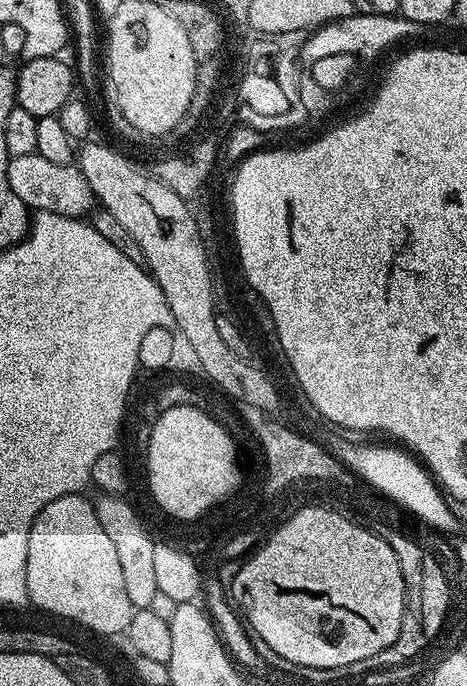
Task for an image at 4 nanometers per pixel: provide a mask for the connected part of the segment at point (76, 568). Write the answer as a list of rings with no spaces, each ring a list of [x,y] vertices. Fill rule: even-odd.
[[[79,493],[63,495],[39,511],[27,539],[29,603],[100,634],[125,633],[136,609],[127,597],[122,566],[98,521],[95,505]]]

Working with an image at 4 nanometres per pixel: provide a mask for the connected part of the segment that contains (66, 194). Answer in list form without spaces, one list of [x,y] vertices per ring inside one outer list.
[[[35,151],[13,156],[8,162],[8,181],[10,190],[14,190],[14,194],[18,194],[18,198],[22,198],[22,202],[36,212],[53,212],[63,216],[84,218],[93,211],[94,197],[90,182],[86,182],[75,163],[49,162]]]

